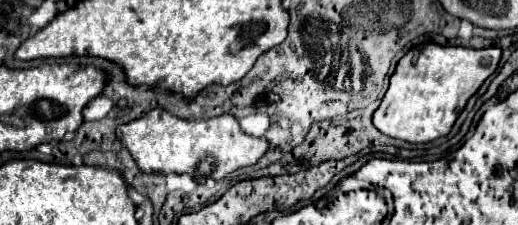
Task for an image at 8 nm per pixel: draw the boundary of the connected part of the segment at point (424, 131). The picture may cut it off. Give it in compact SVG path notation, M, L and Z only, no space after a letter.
M426 44L424 48L412 48L400 58L396 72L390 78L390 88L384 94L380 108L374 112L374 126L386 136L412 144L424 144L446 136L466 102L476 94L484 80L498 70L500 58L502 50L496 46L470 50Z

